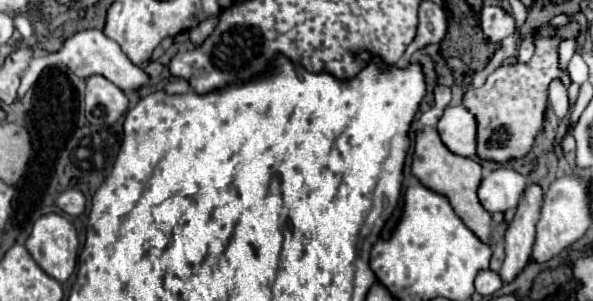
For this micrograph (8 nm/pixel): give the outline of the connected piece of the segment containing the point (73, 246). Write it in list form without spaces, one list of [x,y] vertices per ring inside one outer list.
[[[45,214],[33,224],[33,232],[25,242],[29,254],[33,260],[41,266],[43,272],[53,276],[59,282],[67,282],[69,276],[75,270],[77,264],[77,250],[79,250],[79,238],[75,232],[75,226],[61,214]]]

